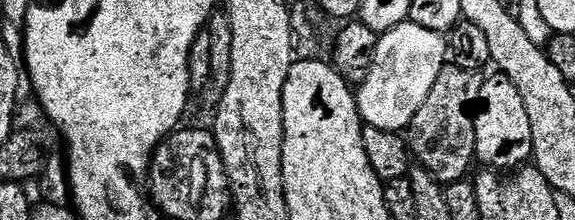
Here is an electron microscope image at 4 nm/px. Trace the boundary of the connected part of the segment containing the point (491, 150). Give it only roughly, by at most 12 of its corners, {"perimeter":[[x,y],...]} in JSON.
{"perimeter":[[499,71],[482,83],[476,161],[515,171],[533,160],[530,115]]}

